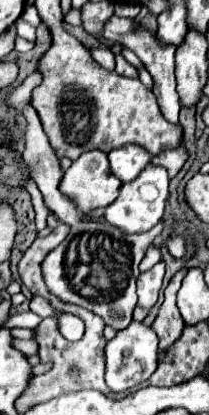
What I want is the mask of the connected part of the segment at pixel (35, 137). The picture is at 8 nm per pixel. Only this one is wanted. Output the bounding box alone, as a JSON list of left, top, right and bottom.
[23,105,165,331]

